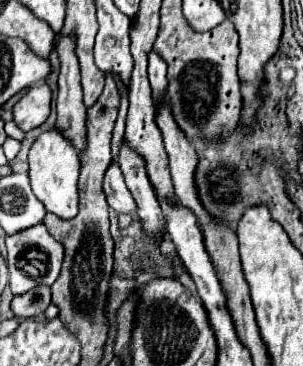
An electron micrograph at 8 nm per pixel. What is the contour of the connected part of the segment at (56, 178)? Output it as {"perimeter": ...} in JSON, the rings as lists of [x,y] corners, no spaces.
{"perimeter":[[[45,131],[33,143],[29,151],[29,179],[35,197],[45,205],[45,209],[59,219],[71,219],[79,211],[79,197],[77,197],[77,177],[79,177],[79,157],[69,141],[57,131]]]}

